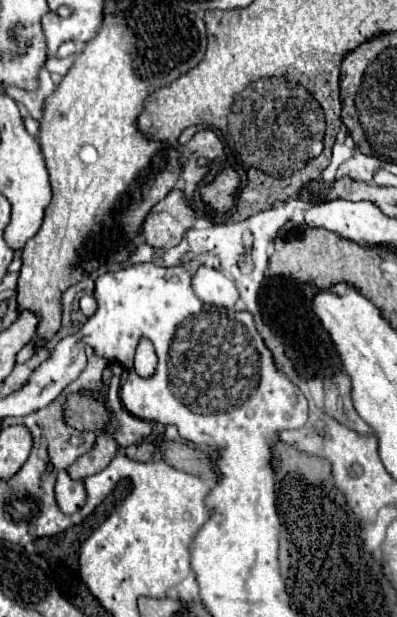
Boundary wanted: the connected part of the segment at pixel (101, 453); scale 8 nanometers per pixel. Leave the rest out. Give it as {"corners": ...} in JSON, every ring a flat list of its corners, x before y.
{"corners":[[105,431,105,433,101,433,101,435,97,437,95,447,93,447,87,455,83,455,81,459,77,459,77,461,67,469,67,473,69,473,71,479,85,479,85,477,95,475,95,473,99,473,101,469,105,469,115,455,117,455,117,443,113,441,111,433]]}

